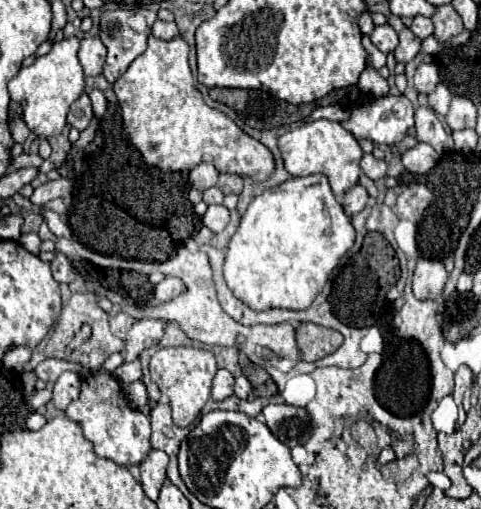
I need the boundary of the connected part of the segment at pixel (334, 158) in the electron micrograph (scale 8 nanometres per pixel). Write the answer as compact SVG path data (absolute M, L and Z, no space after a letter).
M327 119L309 121L299 129L287 131L285 135L279 137L279 151L283 155L285 169L291 175L303 177L303 175L323 173L329 179L335 195L347 193L353 185L357 185L357 179L361 175L359 161L363 157L363 149L357 137L351 131L347 131L341 123L335 121L327 121Z

